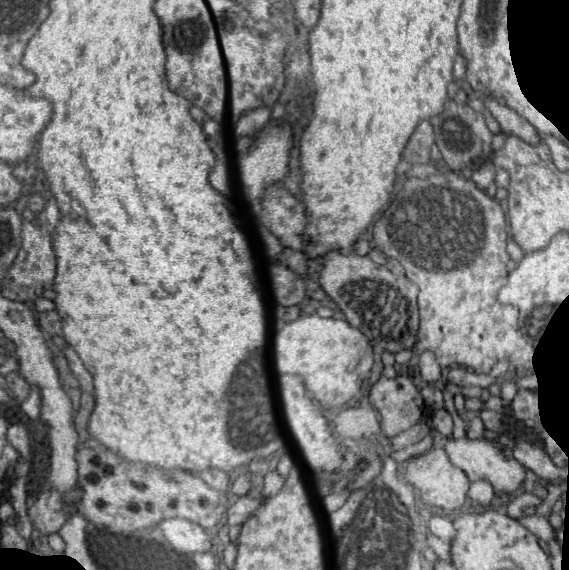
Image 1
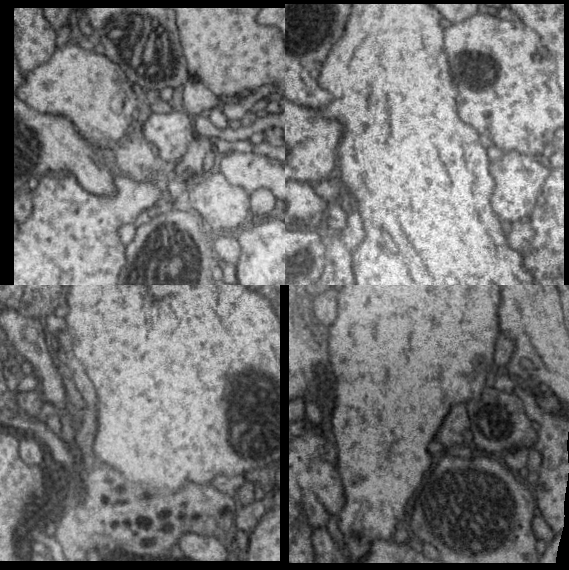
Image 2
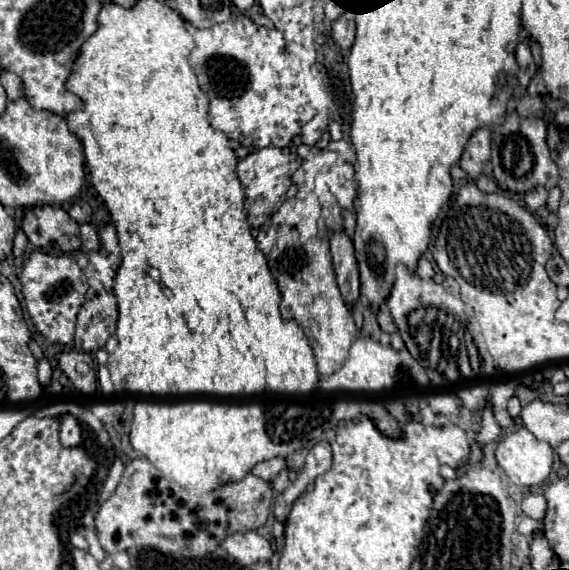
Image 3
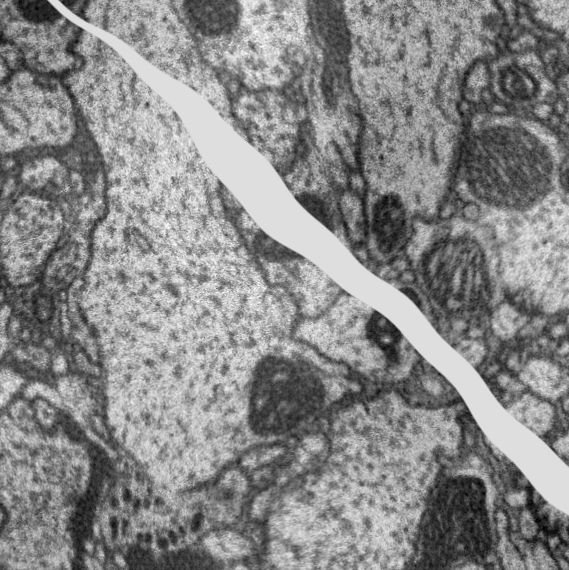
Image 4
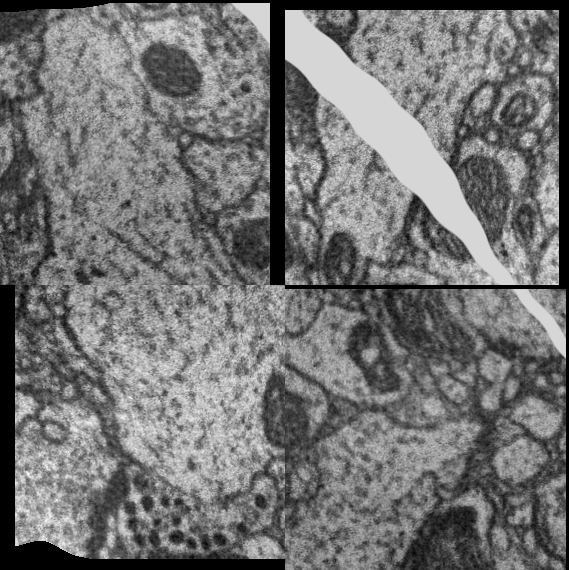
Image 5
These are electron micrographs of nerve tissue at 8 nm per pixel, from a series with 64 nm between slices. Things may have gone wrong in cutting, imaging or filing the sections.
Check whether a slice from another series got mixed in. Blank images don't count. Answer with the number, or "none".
none

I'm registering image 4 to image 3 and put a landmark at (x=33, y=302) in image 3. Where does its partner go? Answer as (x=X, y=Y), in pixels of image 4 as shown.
(x=7, y=244)

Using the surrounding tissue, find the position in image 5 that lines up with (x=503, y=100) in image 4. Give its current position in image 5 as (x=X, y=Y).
(x=493, y=128)

